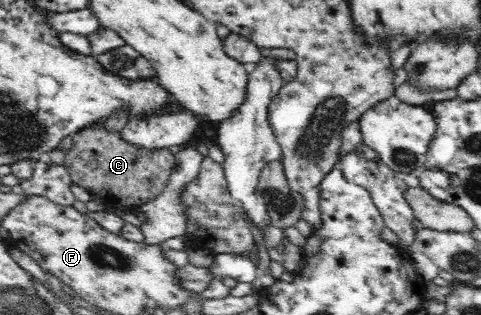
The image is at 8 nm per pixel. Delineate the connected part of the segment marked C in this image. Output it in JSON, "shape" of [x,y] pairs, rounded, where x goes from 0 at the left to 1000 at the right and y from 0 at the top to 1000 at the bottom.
{"shape":[[[204,378],[175,397],[154,432],[154,457],[133,479],[133,527],[152,581],[179,597],[187,622],[202,622],[220,651],[220,667],[239,663],[245,676],[285,676],[285,654],[316,635],[337,610],[351,559],[364,533],[364,489],[349,470],[304,473],[274,457],[254,435],[252,419],[233,419],[216,400],[216,381]]]}

